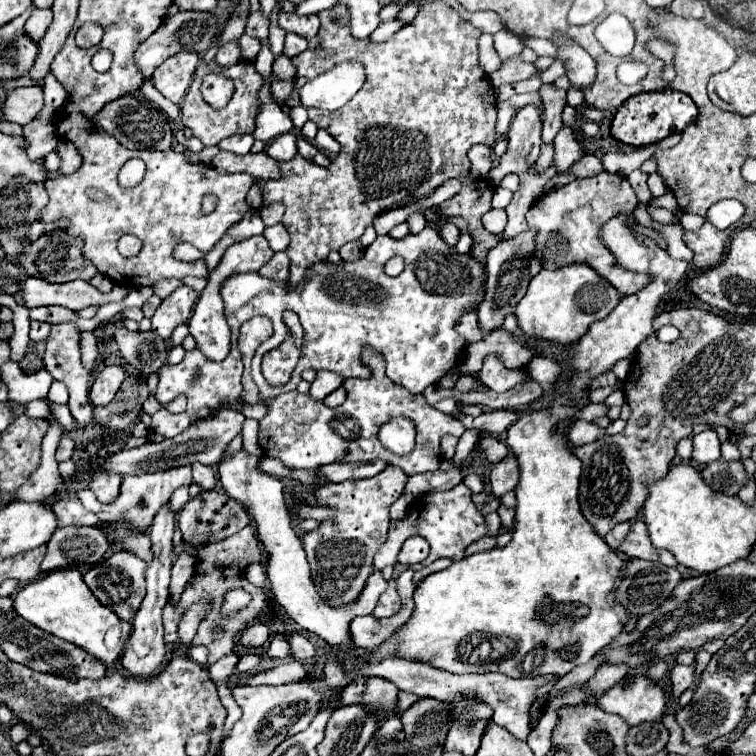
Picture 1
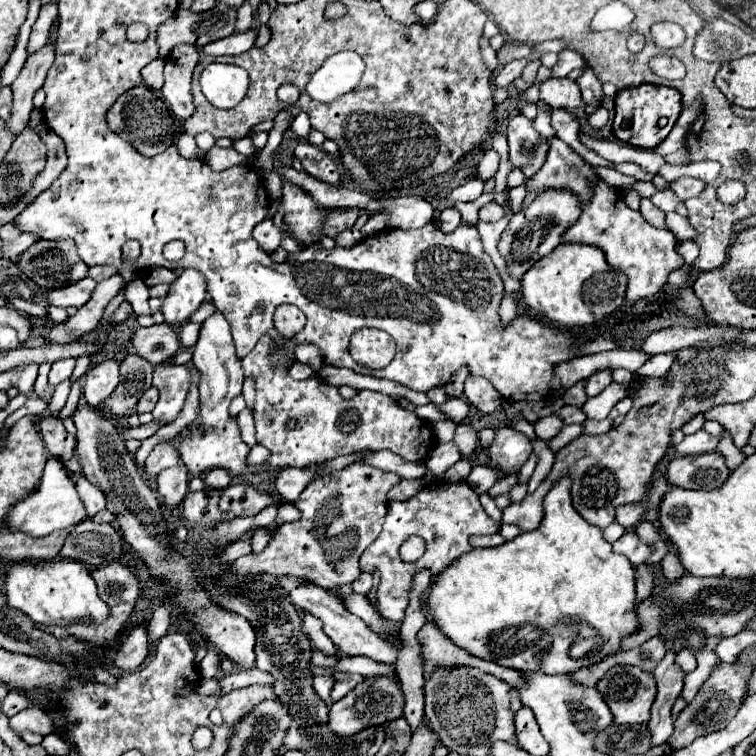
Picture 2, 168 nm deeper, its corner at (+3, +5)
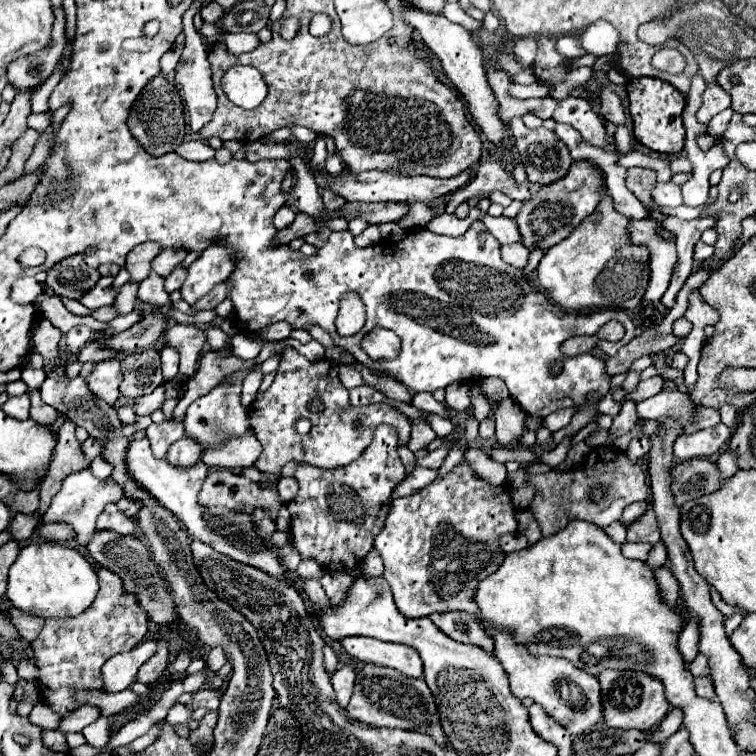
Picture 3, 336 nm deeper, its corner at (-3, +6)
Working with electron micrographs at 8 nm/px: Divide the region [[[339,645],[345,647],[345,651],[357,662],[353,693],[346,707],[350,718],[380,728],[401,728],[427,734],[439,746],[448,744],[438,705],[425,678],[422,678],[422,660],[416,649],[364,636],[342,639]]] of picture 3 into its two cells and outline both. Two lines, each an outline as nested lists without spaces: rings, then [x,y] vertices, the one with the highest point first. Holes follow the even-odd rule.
[[[364,636],[342,639],[339,645],[345,647],[351,657],[355,657],[355,662],[375,663],[396,669],[407,677],[422,678],[422,660],[413,647]]]
[[[357,662],[353,693],[346,711],[350,718],[376,727],[401,728],[407,731],[427,734],[439,746],[448,744],[441,725],[438,705],[425,678],[412,678],[396,669],[382,667],[375,663]]]

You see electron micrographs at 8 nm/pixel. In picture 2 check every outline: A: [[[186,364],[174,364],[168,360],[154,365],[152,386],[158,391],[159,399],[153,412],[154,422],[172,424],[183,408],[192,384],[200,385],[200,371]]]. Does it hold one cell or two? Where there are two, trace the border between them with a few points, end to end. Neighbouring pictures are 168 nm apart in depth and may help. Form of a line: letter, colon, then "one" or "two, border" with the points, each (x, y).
A: one

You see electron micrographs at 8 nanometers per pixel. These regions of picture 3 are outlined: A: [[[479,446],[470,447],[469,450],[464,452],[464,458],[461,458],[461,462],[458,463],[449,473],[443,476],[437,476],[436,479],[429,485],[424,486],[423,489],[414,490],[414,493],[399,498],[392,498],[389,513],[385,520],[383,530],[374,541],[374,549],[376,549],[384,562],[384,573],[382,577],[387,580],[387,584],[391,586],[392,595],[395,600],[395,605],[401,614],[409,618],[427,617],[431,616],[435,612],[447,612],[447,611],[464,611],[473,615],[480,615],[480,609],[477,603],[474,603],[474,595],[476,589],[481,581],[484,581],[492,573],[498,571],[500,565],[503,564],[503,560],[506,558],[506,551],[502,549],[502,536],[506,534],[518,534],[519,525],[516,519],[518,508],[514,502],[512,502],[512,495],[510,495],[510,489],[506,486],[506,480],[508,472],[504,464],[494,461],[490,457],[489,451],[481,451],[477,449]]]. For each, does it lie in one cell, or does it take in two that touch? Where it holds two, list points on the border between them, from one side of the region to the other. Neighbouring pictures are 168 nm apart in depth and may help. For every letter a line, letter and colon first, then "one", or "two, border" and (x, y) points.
A: two, border (465, 457), (466, 462), (479, 476), (492, 484), (505, 485)

